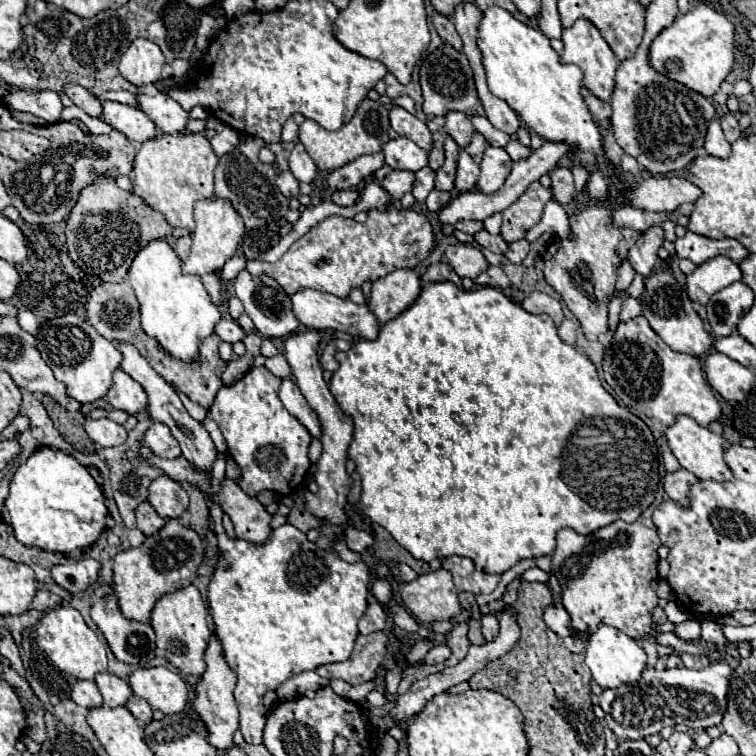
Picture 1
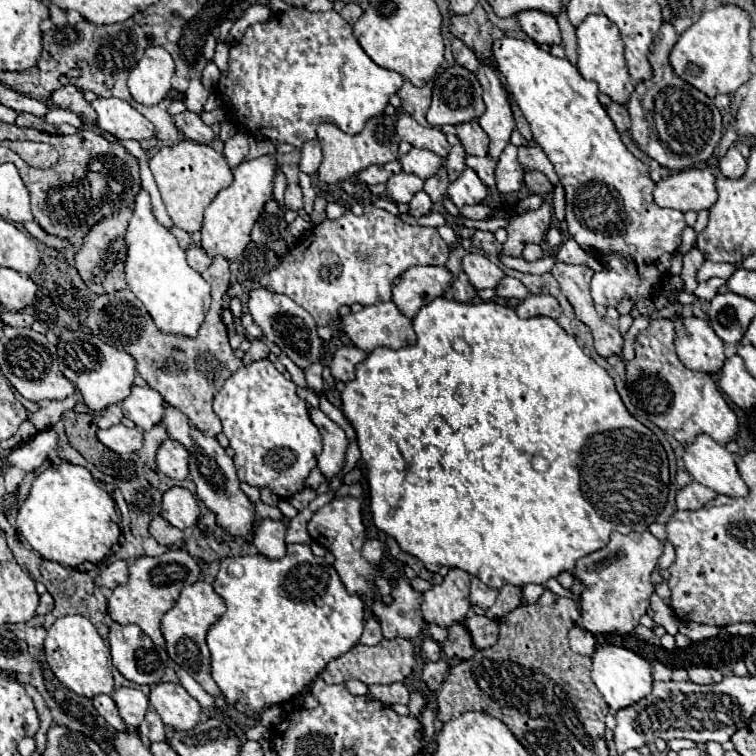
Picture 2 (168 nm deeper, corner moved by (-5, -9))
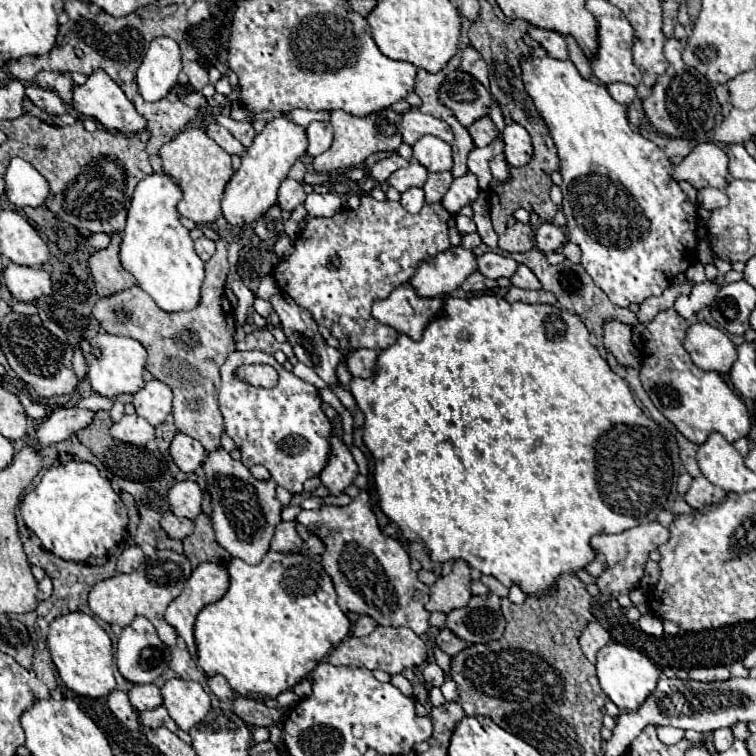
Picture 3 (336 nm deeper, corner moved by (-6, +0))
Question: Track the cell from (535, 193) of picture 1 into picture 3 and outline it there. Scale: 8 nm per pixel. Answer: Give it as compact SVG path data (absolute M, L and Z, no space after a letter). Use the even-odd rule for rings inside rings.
M516 222L514 226L506 228L502 236L498 236L498 246L506 252L528 252L534 246L532 226Z

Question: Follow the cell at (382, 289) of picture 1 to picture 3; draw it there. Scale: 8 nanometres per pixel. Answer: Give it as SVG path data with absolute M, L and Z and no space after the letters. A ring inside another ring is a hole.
M454 246L434 256L430 262L422 262L408 284L426 298L448 296L476 270L478 264L474 252L464 246Z

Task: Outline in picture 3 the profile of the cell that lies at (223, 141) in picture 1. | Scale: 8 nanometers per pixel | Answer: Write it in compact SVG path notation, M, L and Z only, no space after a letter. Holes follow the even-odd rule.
M218 116L216 122L222 124L226 130L230 130L232 136L234 136L236 140L240 140L246 148L252 144L252 140L254 140L254 136L256 136L256 132L254 132L254 128L252 128L250 122L238 122L238 120L232 120L230 116Z

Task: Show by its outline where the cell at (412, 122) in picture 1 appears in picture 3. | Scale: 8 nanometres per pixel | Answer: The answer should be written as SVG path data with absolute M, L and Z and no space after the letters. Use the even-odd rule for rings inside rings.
M410 108L408 112L404 112L404 116L402 116L402 138L404 138L404 142L414 146L414 142L418 142L426 134L438 136L444 142L454 140L452 130L444 120L434 118L430 114L422 114L418 108Z

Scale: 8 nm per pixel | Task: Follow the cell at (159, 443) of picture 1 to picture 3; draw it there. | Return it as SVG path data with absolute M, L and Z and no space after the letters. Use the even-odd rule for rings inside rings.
M180 432L172 440L170 454L172 454L174 462L178 464L178 468L182 472L186 472L186 474L196 472L202 466L204 458L206 458L204 446L198 440L194 440L194 438L186 436L186 434L180 434Z

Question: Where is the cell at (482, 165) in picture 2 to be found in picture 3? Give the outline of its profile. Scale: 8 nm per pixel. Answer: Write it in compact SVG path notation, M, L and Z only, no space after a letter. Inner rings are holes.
M498 154L498 156L494 156L492 158L492 162L490 162L490 170L492 170L492 176L496 178L496 180L500 180L500 182L506 182L508 178L510 178L510 174L508 174L508 162L506 162L506 156L504 154Z

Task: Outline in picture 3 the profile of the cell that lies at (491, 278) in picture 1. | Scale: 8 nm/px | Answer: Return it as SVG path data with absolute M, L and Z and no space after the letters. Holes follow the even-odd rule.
M524 264L518 266L516 274L514 274L510 280L512 280L512 284L518 286L518 288L526 288L526 290L542 290L540 280L538 280L538 278L534 276L534 272L532 272L528 266L524 266Z

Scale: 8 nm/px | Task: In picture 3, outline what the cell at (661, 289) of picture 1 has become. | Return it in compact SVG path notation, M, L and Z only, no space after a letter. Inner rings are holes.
M706 322L690 326L684 348L692 356L692 362L706 372L728 374L736 362L736 346L722 330Z

